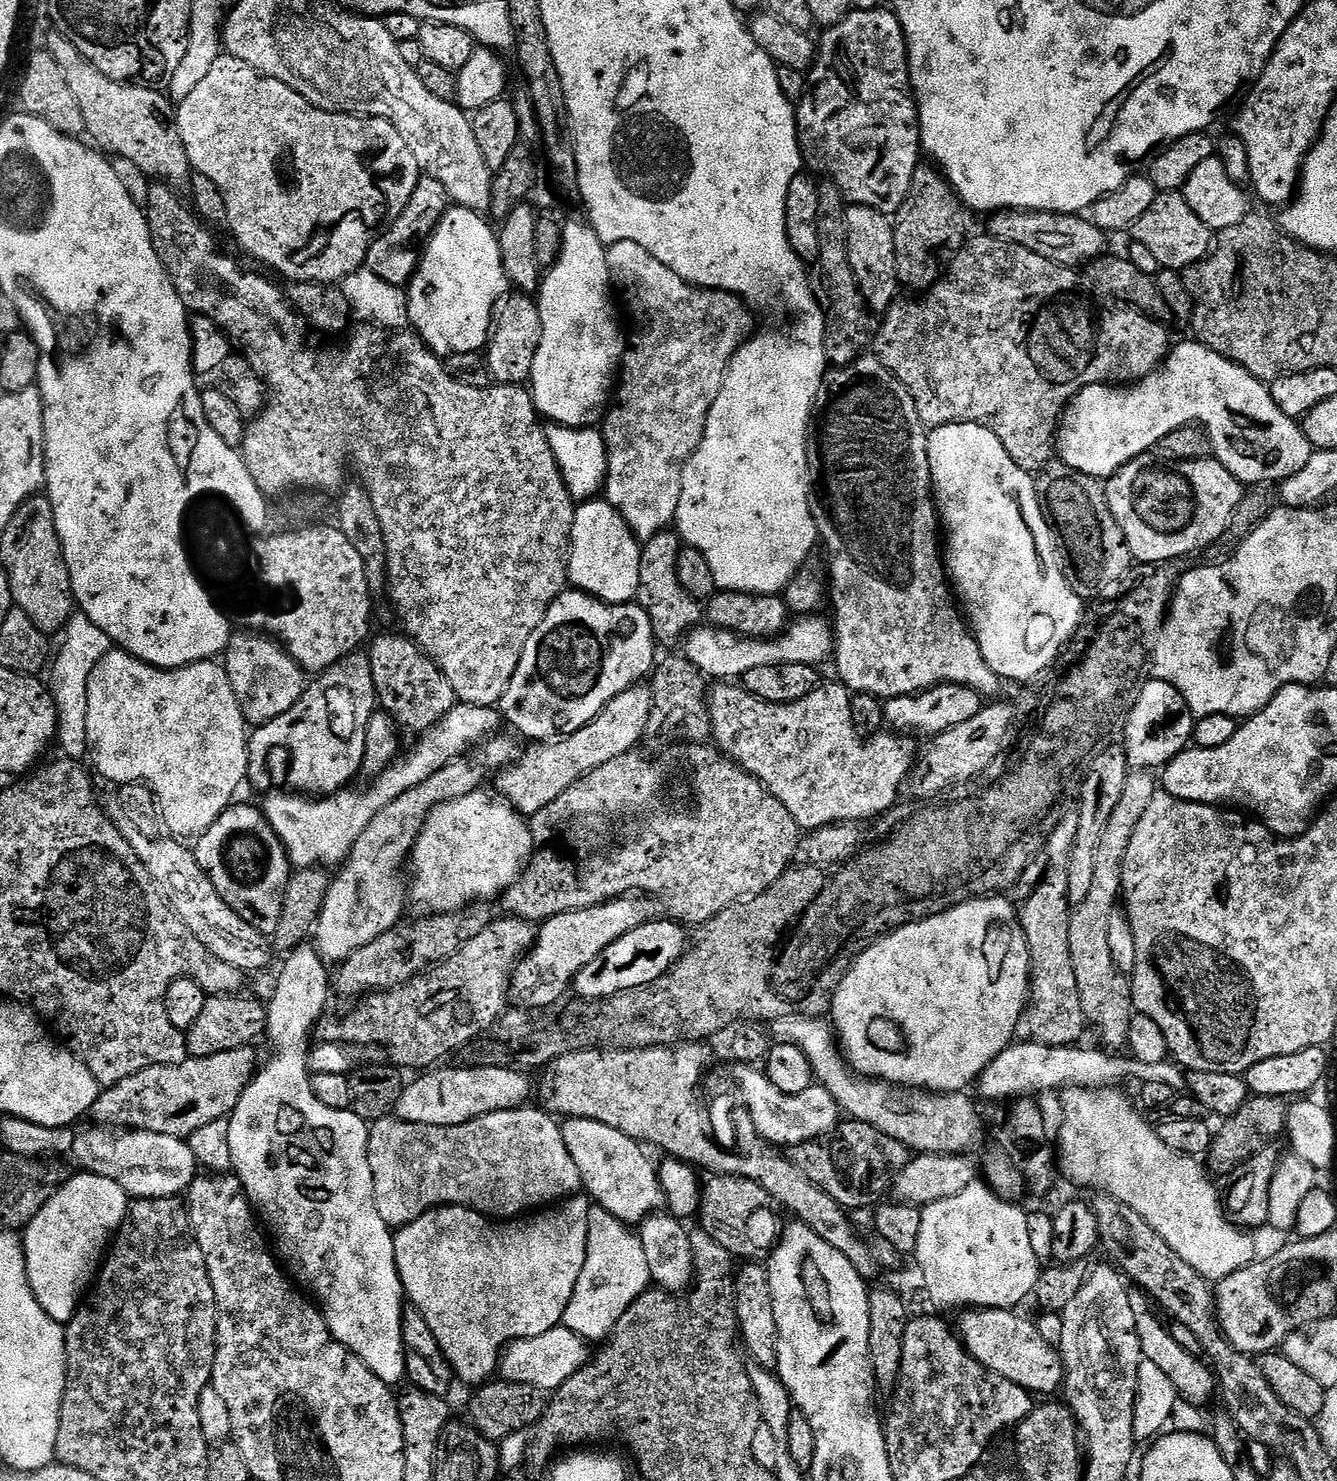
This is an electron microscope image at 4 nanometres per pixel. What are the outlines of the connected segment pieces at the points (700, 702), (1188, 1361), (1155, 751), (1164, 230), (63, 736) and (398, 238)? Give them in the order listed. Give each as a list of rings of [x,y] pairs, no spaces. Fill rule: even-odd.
[[[683,655],[669,660],[661,659],[650,676],[652,709],[648,719],[647,735],[661,736],[668,742],[704,742],[709,739],[708,702],[705,677]],[[652,680],[652,681],[651,681]]]
[[[1141,1290],[1130,1291],[1130,1306],[1134,1310],[1141,1357],[1165,1371],[1166,1378],[1169,1378],[1170,1382],[1174,1384],[1176,1393],[1183,1403],[1185,1400],[1192,1406],[1206,1405],[1213,1392],[1214,1394],[1216,1392],[1215,1375],[1210,1371],[1209,1365],[1201,1357],[1190,1354],[1174,1342],[1174,1338],[1169,1332],[1169,1325],[1160,1321],[1161,1313],[1154,1307],[1148,1293]]]
[[[1155,678],[1141,683],[1137,701],[1130,705],[1122,747],[1128,754],[1129,765],[1136,770],[1160,770],[1179,752],[1189,747],[1194,717],[1182,694],[1174,685]]]
[[[1160,192],[1154,198],[1154,206],[1134,222],[1130,229],[1133,236],[1154,259],[1161,269],[1183,273],[1185,268],[1207,260],[1214,247],[1214,232],[1190,210],[1186,198],[1180,192]]]
[[[74,614],[68,619],[68,626],[62,633],[64,645],[60,648],[60,653],[55,653],[54,663],[51,665],[52,680],[50,679],[50,691],[53,700],[56,701],[56,722],[58,725],[58,745],[64,750],[63,755],[69,760],[77,762],[83,761],[88,756],[88,739],[86,738],[86,698],[88,697],[88,687],[90,686],[90,674],[94,674],[94,666],[106,658],[106,654],[113,651],[112,640],[90,618],[83,614]]]
[[[421,175],[418,186],[414,186],[414,194],[410,194],[410,202],[406,202],[406,210],[402,210],[399,218],[388,225],[370,246],[366,268],[390,286],[403,289],[420,265],[421,249],[425,247],[428,237],[436,228],[436,223],[444,217],[449,207],[446,186],[442,186],[442,182],[434,178]]]

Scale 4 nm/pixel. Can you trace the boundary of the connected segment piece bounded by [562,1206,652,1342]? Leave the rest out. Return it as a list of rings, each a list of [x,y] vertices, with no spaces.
[[[594,1206],[590,1210],[586,1266],[582,1266],[582,1274],[578,1274],[574,1294],[566,1306],[566,1314],[562,1321],[563,1327],[581,1336],[585,1342],[607,1341],[608,1337],[616,1331],[622,1314],[626,1314],[626,1310],[630,1310],[630,1306],[634,1306],[634,1302],[642,1293],[649,1291],[651,1284],[650,1266],[646,1263],[646,1250],[642,1250],[639,1235],[629,1225],[614,1218],[614,1214],[610,1214],[605,1208]]]

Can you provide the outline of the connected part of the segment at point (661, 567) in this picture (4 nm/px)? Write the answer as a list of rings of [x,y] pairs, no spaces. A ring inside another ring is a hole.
[[[665,530],[647,540],[640,554],[640,581],[636,600],[650,618],[652,633],[660,642],[676,639],[679,641],[702,620],[701,603],[680,585],[676,567],[680,561],[681,551],[682,541],[679,535],[675,531]]]

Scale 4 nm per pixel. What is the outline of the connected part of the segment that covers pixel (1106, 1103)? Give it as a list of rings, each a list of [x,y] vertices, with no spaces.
[[[1069,1087],[1067,1091],[1063,1093],[1064,1096],[1064,1121],[1060,1124],[1060,1148],[1058,1144],[1058,1172],[1061,1177],[1064,1176],[1072,1184],[1077,1184],[1080,1188],[1097,1188],[1097,1193],[1112,1196],[1120,1203],[1124,1203],[1126,1206],[1142,1216],[1153,1227],[1154,1231],[1162,1238],[1166,1240],[1167,1246],[1170,1246],[1171,1250],[1174,1250],[1175,1254],[1178,1254],[1180,1258],[1187,1265],[1192,1266],[1194,1270],[1200,1276],[1203,1276],[1205,1280],[1209,1282],[1219,1282],[1225,1280],[1230,1274],[1234,1274],[1240,1268],[1245,1268],[1246,1265],[1253,1263],[1257,1259],[1258,1253],[1256,1253],[1256,1244],[1251,1240],[1247,1231],[1235,1228],[1228,1217],[1224,1214],[1224,1205],[1222,1203],[1221,1193],[1216,1193],[1216,1188],[1212,1185],[1213,1177],[1206,1174],[1206,1168],[1203,1163],[1197,1157],[1187,1156],[1186,1154],[1178,1154],[1174,1150],[1170,1150],[1170,1146],[1166,1146],[1166,1142],[1162,1142],[1162,1138],[1158,1138],[1156,1128],[1153,1125],[1148,1125],[1140,1115],[1142,1115],[1141,1109],[1137,1107],[1135,1103],[1132,1104],[1123,1096],[1119,1087],[1102,1087],[1098,1089],[1090,1088],[1075,1088]]]

